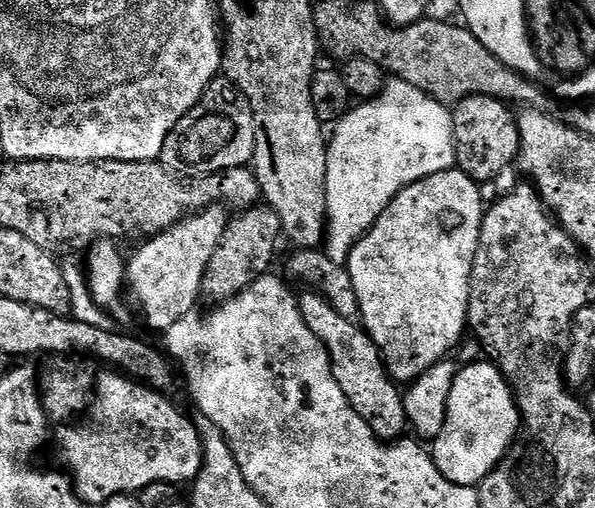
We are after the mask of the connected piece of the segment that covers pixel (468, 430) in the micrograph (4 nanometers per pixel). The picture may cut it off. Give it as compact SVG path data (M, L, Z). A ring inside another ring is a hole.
M493 362L470 363L466 368L459 370L454 377L452 393L448 397L448 413L444 421L444 429L439 433L432 447L434 463L444 473L449 483L458 487L477 488L493 471L499 463L507 458L510 446L515 446L516 436L520 431L520 412L516 402L515 392L512 390L507 378L498 370Z

